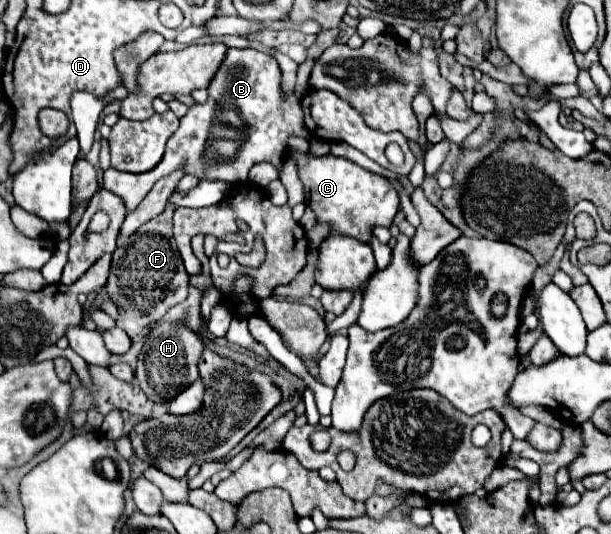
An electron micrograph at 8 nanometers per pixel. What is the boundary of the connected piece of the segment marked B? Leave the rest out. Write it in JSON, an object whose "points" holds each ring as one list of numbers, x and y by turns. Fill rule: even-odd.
{"points":[[228,48,222,66,214,74,214,82,208,86,208,100,192,104,190,112,180,120,180,128,170,136,162,162,144,174,130,174,108,168,102,178,102,186,118,194,128,212,132,212,150,188,162,178,174,172,174,168,186,168,186,174,194,174,200,180,222,182,246,182,248,172,258,162,270,162,278,166,286,150,290,136,308,138,304,126,300,96,282,92,282,72,278,62,260,50],[216,126,232,126,234,140,220,140,214,136]]}

